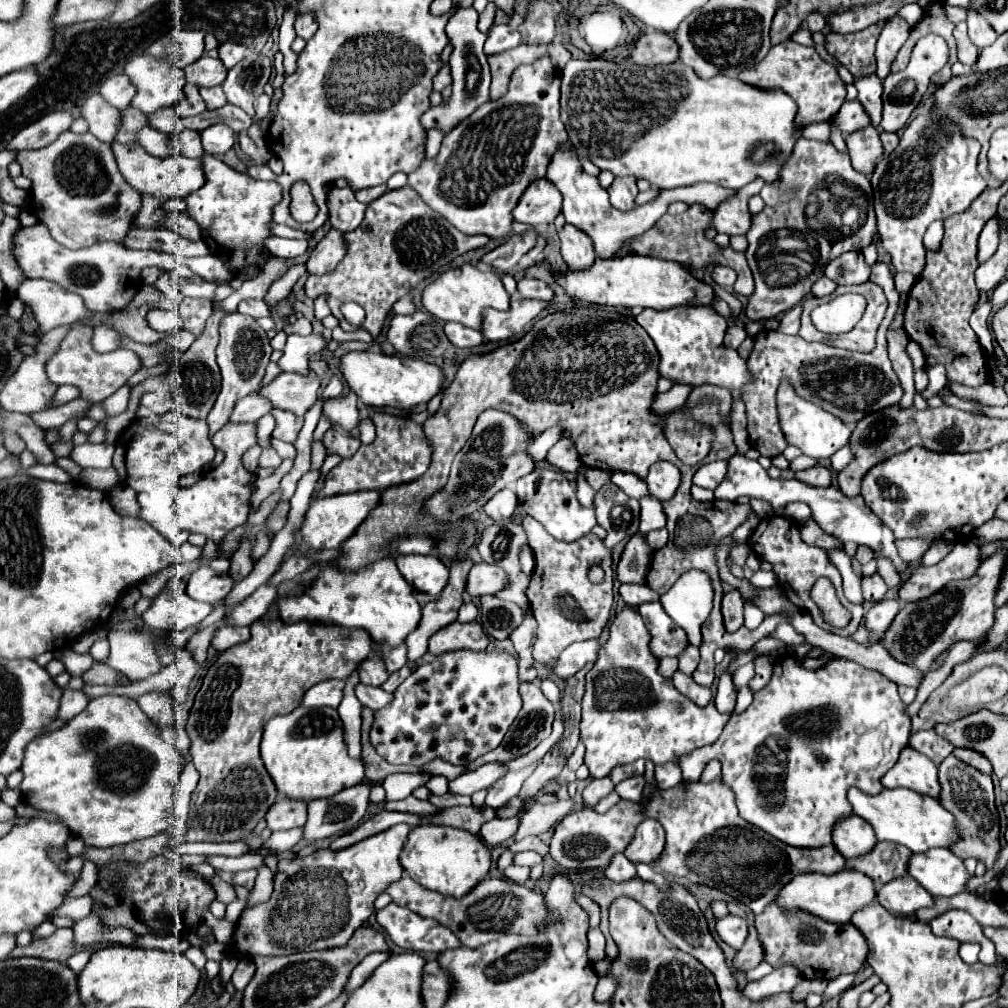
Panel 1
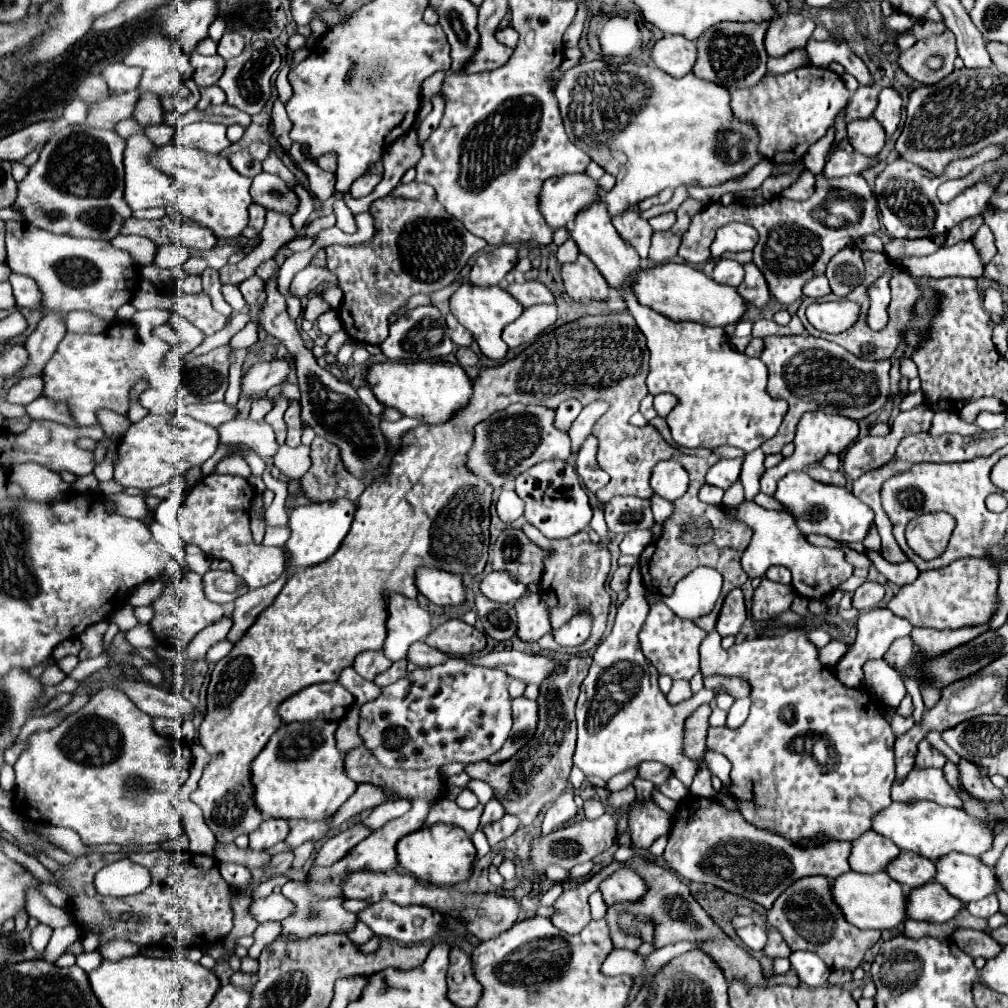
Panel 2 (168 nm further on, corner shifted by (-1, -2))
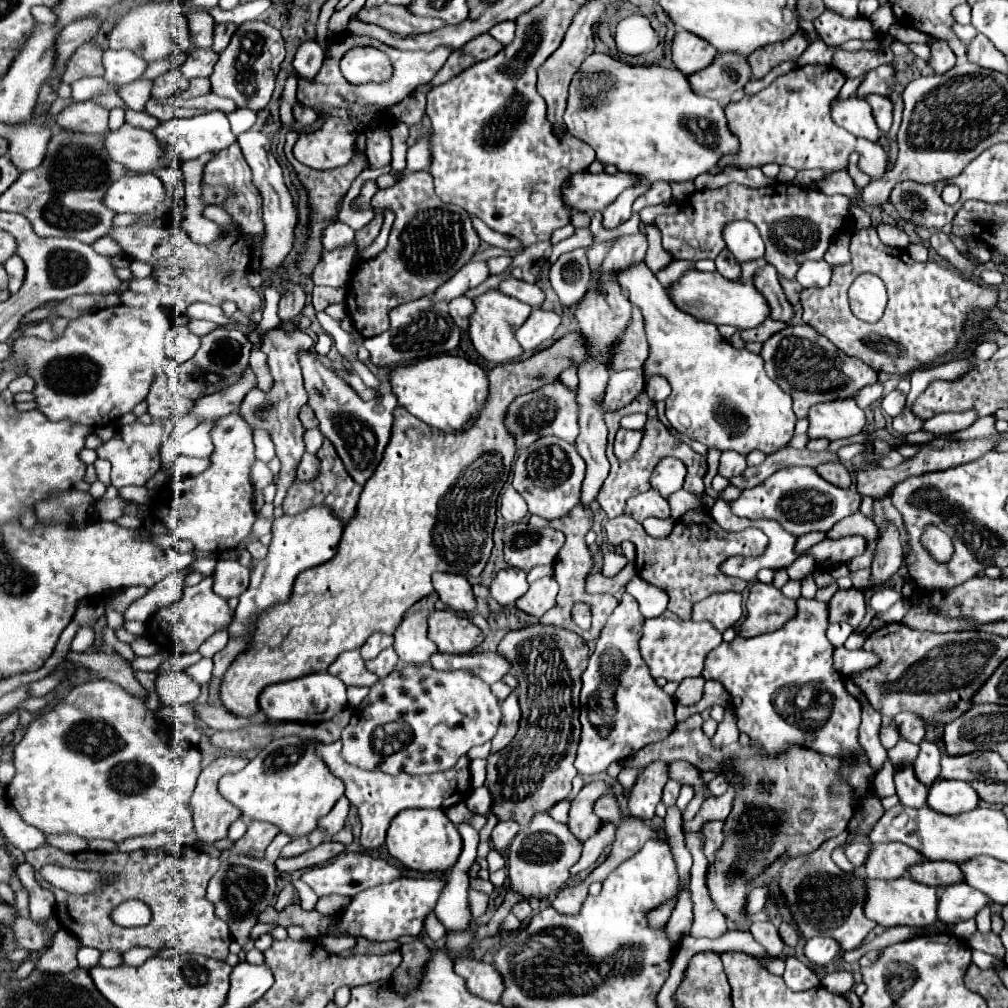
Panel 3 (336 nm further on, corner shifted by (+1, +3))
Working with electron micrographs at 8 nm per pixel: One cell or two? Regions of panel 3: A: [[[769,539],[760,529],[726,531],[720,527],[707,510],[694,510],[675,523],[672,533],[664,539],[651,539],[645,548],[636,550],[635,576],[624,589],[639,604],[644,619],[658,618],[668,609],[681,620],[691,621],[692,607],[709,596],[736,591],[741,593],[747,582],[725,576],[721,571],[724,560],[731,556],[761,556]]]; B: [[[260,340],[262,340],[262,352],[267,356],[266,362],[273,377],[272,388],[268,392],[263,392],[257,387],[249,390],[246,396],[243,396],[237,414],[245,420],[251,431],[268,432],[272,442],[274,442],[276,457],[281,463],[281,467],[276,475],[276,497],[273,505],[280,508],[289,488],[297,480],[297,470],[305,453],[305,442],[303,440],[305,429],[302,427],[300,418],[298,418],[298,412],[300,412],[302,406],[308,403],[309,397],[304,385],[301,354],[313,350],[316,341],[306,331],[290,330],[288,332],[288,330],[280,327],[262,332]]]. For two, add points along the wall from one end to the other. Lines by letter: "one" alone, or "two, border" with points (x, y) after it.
A: two, border (636, 573), (653, 585), (657, 585), (666, 593), (668, 597), (667, 608)
B: one

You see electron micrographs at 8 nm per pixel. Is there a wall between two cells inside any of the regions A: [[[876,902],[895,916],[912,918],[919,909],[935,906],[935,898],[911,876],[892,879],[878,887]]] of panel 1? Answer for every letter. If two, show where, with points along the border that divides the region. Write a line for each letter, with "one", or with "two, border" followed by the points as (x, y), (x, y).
A: one

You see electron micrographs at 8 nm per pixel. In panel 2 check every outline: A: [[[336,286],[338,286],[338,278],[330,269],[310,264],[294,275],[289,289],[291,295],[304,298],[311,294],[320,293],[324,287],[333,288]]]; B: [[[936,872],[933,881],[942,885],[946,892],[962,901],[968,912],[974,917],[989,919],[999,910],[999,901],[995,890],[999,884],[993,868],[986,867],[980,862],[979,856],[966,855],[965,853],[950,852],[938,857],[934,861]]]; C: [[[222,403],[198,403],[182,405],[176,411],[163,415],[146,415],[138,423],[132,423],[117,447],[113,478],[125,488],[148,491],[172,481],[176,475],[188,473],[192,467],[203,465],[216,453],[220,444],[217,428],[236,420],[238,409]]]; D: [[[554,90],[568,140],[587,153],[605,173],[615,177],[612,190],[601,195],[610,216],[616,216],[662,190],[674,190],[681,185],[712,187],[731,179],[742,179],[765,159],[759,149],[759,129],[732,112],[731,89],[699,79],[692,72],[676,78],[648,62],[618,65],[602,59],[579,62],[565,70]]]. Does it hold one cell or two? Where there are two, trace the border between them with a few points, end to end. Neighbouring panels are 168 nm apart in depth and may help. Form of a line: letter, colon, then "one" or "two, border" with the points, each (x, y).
A: one
B: two, border (994, 894), (989, 893), (977, 900), (964, 904)
C: two, border (178, 413), (192, 416), (216, 428)
D: one

